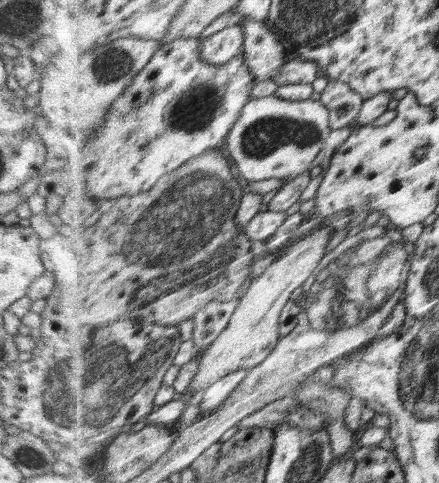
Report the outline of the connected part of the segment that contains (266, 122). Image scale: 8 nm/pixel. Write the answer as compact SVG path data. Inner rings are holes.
M274 94L269 97L252 99L242 111L241 119L237 122L227 140L229 155L237 173L241 173L249 182L283 178L293 181L297 176L312 170L314 160L324 150L326 138L332 134L331 110L321 100L290 100Z

